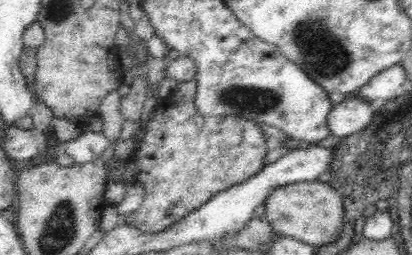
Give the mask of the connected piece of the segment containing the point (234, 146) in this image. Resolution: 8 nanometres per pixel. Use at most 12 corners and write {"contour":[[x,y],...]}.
{"contour":[[159,99],[124,223],[159,233],[261,171],[257,122]]}

